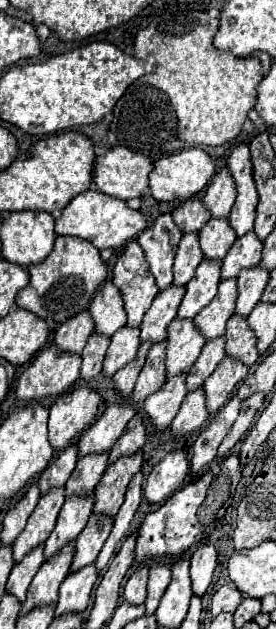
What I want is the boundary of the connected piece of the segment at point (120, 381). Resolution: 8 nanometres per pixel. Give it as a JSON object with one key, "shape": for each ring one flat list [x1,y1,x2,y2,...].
{"shape":[[143,342,143,344,139,346,139,350,137,350,137,356,135,356,127,366,123,366,119,372,115,372,115,376,113,376,117,390,119,390,125,398,127,398,127,396,133,392,133,388,135,388,135,380,137,380,141,368,143,368,143,364,145,364,145,356,147,356,149,348,151,348,151,342]]}

